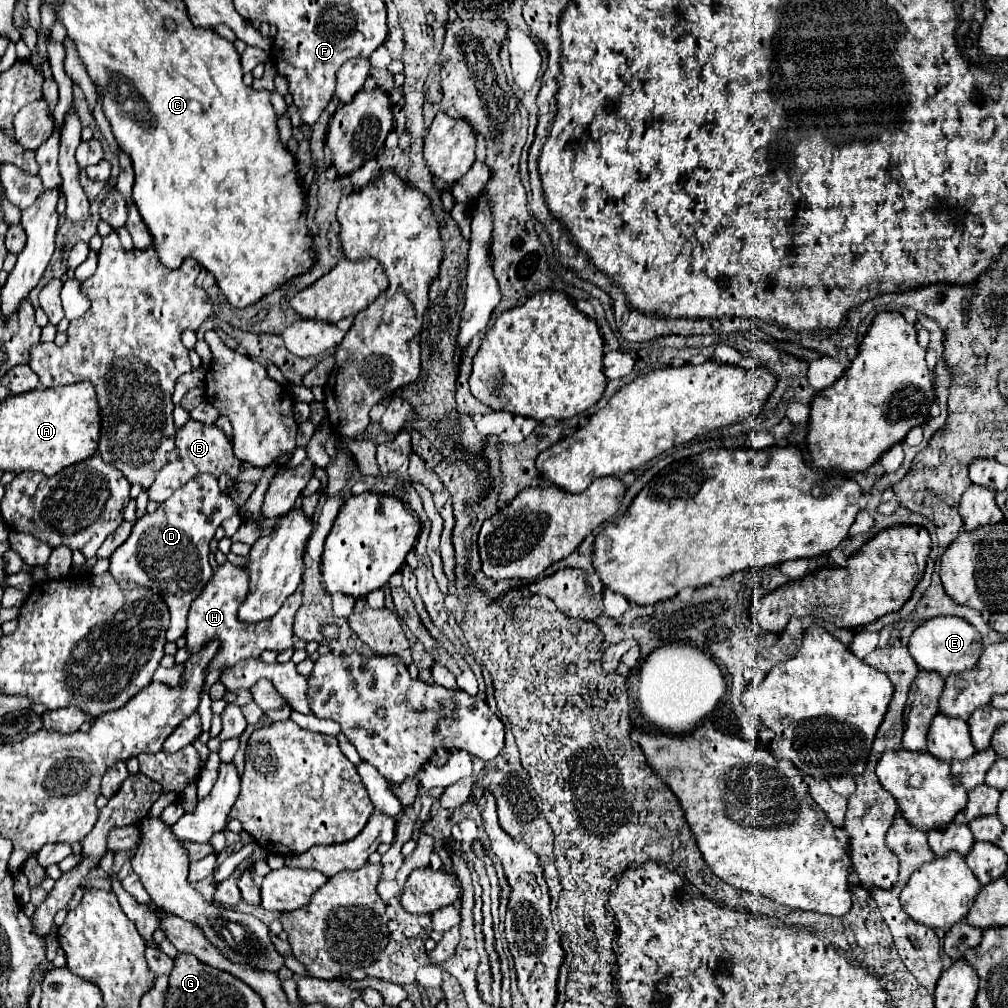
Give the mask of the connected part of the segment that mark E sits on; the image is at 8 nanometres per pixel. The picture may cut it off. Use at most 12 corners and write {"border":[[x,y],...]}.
{"border":[[958,616],[922,622],[908,650],[944,678],[976,666],[982,636]]}

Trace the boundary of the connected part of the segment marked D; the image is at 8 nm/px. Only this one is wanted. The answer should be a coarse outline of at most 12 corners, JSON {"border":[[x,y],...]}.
{"border":[[194,476],[110,556],[116,580],[162,596],[170,642],[214,574],[208,544],[238,514]]}

